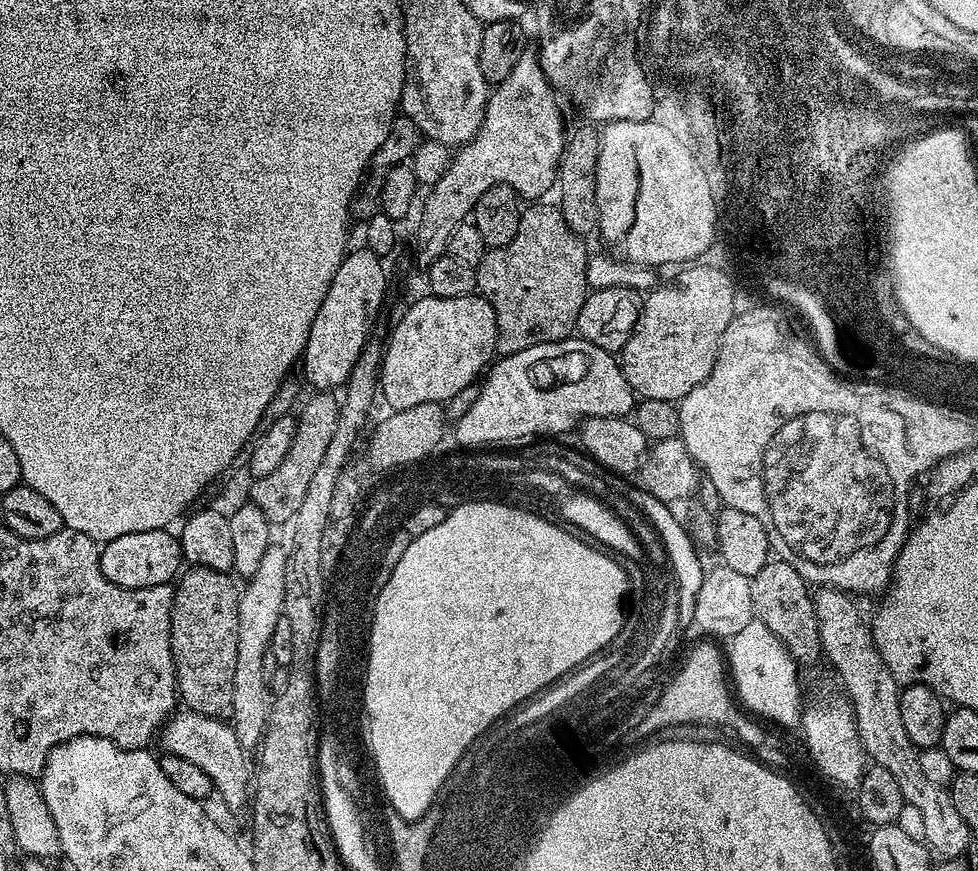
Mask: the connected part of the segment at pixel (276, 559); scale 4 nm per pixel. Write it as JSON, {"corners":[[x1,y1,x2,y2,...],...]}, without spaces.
{"corners":[[270,546,262,558,258,570,253,576,247,577,245,586,240,593,240,605,238,606,238,662,234,673,234,698,230,715,230,725,236,731,238,742,245,750,259,749,264,742,264,735,268,729,268,719,272,713,274,693,270,687,270,672,264,669,264,663,269,663,272,639,274,638,278,622,284,616,286,596,286,570,288,553,282,547]]}

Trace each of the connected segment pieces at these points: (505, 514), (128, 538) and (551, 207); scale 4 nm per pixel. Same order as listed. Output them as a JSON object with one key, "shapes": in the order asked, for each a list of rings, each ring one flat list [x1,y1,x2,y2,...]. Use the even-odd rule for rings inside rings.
{"shapes":[[[493,505,470,506,454,513,452,520,448,520,441,528,430,530,428,536,412,543,406,550,405,557,398,558,398,566,394,566,394,574,390,574,386,586,382,586,377,598,377,609,373,611,368,672,364,680,364,707,368,711,368,732,371,735,379,787,384,799,405,820,419,820,437,803,436,795,439,794,440,787,449,783,456,764,465,752,477,743,478,738,485,735,486,730,509,715,514,705,520,706,538,697,561,678,604,652,615,637,612,624,619,628,623,626,626,610,580,610,580,600,588,600,588,572,590,580,620,584,620,571,610,566,613,557,591,543,588,545,575,540,568,532,560,532,559,525,554,522,550,526,541,526,540,521,525,518,520,512,498,510]],[[168,528,142,530,134,534,122,534,118,538,107,541,100,548,100,565,102,574,114,586,123,588,145,588,146,586,162,586,172,584,181,575,180,552,182,556,182,540]],[[532,202,521,211,518,234,501,248,488,248,476,269,476,286,479,295,490,302,496,315,496,351,509,356,518,350,546,342,569,339,576,332,578,313,586,302,589,286,586,266,590,249,577,232,572,230,555,203]]]}

